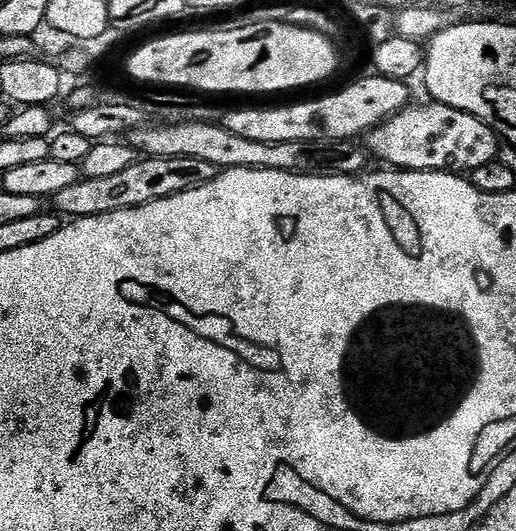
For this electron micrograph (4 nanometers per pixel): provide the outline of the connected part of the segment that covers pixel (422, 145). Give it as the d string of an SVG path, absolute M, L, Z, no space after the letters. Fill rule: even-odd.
M410 103L364 137L368 155L382 160L382 165L406 172L456 172L471 174L479 166L498 159L499 137L490 124L484 124L475 114L455 110L446 104Z

